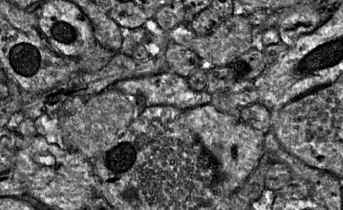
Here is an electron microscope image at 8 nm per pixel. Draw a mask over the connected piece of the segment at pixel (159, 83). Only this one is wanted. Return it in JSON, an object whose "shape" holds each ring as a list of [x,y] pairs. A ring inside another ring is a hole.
{"shape":[[[170,71],[119,80],[111,88],[127,96],[141,96],[147,106],[169,105],[187,110],[210,104],[212,101],[212,95],[207,91],[193,91],[187,83],[187,78]]]}

